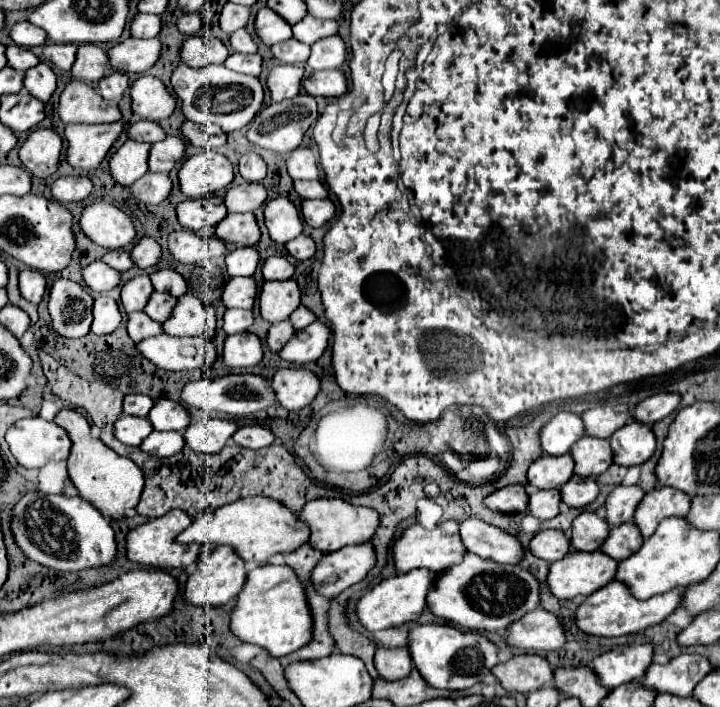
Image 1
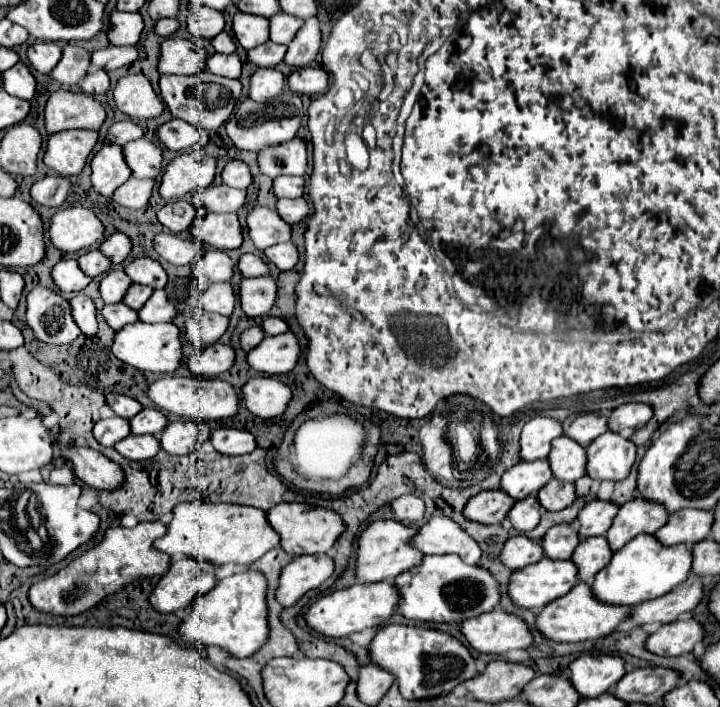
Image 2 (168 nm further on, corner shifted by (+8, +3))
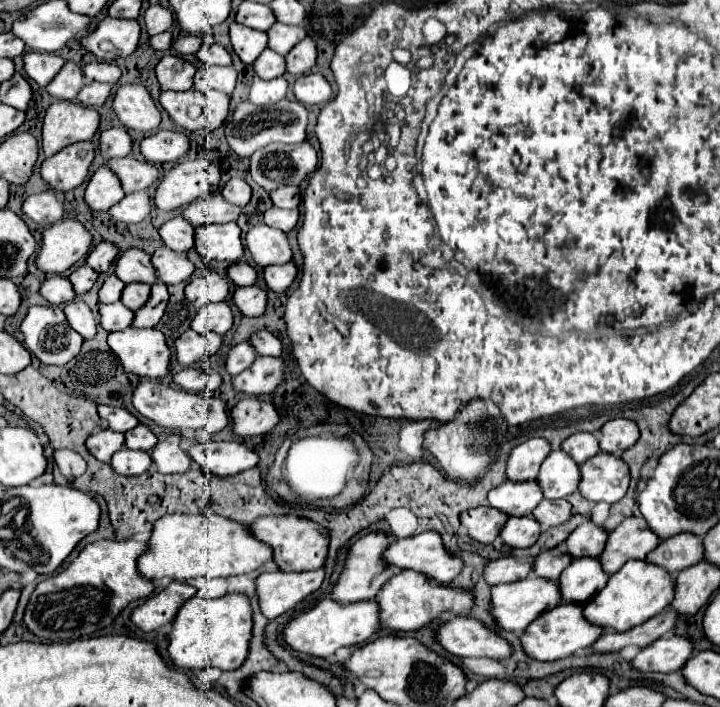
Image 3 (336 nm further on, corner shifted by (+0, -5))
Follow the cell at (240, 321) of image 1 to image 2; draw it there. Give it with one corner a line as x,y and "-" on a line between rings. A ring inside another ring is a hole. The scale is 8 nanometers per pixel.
210,312
200,314
200,342
204,346
212,346
228,328
226,316
214,316

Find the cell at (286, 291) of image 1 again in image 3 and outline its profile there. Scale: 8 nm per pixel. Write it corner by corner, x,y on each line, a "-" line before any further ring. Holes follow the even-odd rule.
246,286
246,288
236,288
234,292
234,304
240,308
240,312
248,318
258,318
264,316
268,308
268,294
260,286

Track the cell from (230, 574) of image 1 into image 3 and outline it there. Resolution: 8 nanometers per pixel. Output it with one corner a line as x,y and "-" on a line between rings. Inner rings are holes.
174,580
166,590
158,592
156,596
150,596
144,604
140,604
132,612
132,622
144,632
168,628
174,622
174,616
178,614
180,604
196,596
196,592
198,592
196,586

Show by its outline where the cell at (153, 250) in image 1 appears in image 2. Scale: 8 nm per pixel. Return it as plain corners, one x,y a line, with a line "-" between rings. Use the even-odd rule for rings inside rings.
114,232
100,244
98,250
104,256
108,256
112,260
112,264
120,264
130,256
130,240
122,232

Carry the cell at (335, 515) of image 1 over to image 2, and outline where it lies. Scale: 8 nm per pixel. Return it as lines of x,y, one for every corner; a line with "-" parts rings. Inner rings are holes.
280,502
274,508
270,508
266,512
266,520
268,524
280,534
280,546
286,554
326,554
334,542
338,540
338,536
342,534
342,518
336,512
330,512
328,508
316,508
316,506
308,506
308,504
288,504
288,502

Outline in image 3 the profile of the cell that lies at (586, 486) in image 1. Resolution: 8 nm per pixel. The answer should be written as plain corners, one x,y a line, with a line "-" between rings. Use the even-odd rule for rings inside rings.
542,500
532,516
542,524
542,526
560,526
572,516
572,506
568,500

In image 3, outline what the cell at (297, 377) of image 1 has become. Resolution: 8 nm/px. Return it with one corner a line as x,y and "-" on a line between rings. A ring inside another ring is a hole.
242,398
230,412
234,422
234,432
240,436
250,434
266,434
270,432
278,422
278,410
270,398

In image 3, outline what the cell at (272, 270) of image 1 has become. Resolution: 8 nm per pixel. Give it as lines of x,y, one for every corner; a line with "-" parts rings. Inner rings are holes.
234,262
230,268
228,268
228,278
236,284
236,286
252,286
256,284
256,268
250,266
248,262

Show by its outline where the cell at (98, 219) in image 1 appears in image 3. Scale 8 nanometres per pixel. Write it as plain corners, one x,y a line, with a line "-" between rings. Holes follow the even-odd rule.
60,220
42,232
42,248
36,266
46,274
64,274
78,260
86,258
92,250
92,234
78,220

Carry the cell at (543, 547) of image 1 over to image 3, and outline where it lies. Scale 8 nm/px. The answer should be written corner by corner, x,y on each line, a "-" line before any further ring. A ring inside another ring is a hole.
502,556
486,564
484,576
486,576
486,582
494,586
494,584
504,584
504,582
518,582
530,576
532,570
534,568
530,560
516,560
514,556

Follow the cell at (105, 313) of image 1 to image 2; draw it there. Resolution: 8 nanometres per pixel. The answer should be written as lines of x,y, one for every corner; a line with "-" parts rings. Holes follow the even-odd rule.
74,294
70,296
70,306
72,306
72,316
82,334
94,336
98,332
98,320
96,320
96,308
94,302
84,296
84,294

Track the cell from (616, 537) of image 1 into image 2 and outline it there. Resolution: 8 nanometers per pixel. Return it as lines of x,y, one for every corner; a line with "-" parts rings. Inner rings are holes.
594,536
590,540
580,540
578,548
572,554
572,562
578,568
580,582
592,582
592,578
610,562
610,546
602,536

